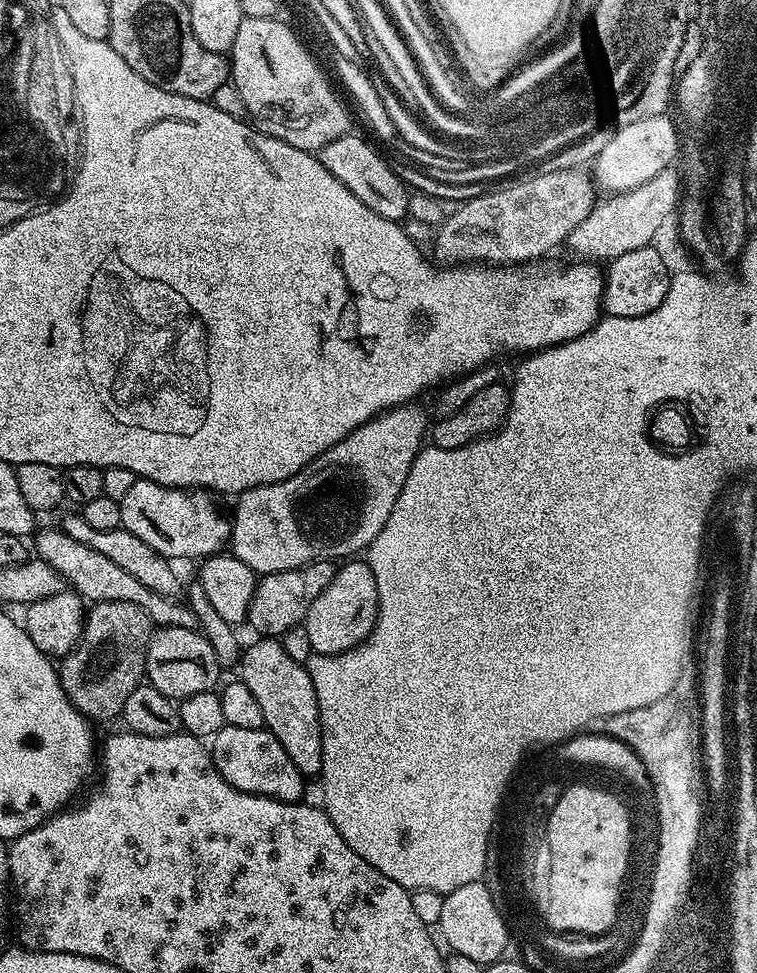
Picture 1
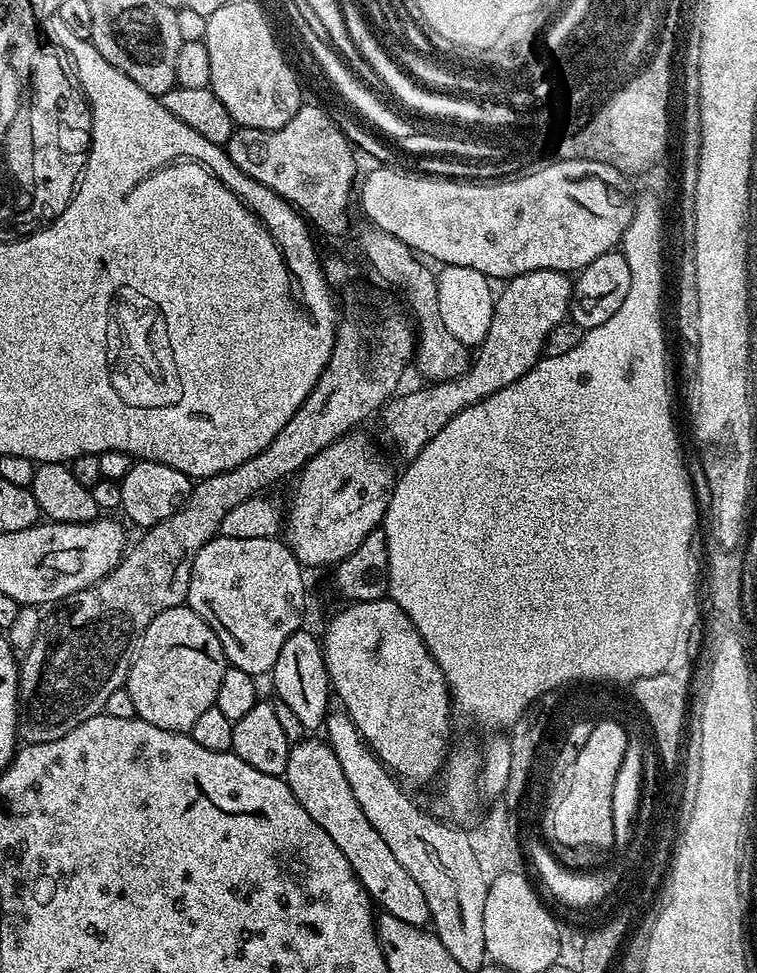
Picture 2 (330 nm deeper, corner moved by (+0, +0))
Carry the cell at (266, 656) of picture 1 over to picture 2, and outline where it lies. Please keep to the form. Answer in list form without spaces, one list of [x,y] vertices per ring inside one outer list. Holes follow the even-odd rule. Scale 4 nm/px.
[[[305,738],[292,744],[282,779],[290,786],[294,798],[302,802],[302,810],[306,810],[306,814],[330,834],[334,846],[346,854],[346,862],[350,862],[358,882],[362,882],[373,901],[394,918],[402,918],[402,922],[427,925],[428,907],[418,882],[414,882],[406,866],[401,866],[398,858],[394,858],[382,834],[370,826],[366,814],[362,814],[362,806],[358,806],[358,798],[354,798],[354,790],[350,790],[350,782],[346,782],[346,773],[334,756],[334,750],[327,739],[319,739]]]

